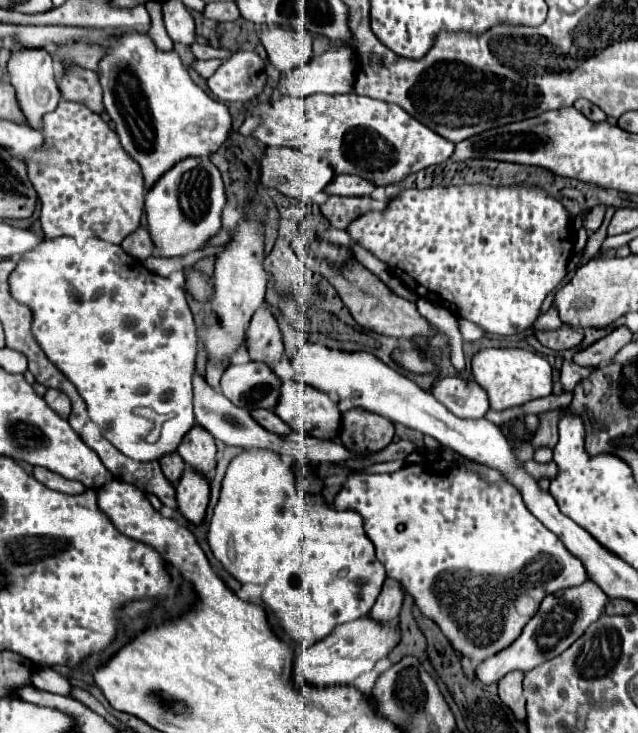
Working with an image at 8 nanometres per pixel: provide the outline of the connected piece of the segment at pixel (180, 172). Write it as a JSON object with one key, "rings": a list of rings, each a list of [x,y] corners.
{"rings":[[[183,159],[173,169],[169,169],[145,195],[145,213],[147,213],[147,229],[151,235],[153,245],[157,247],[161,257],[183,257],[193,251],[201,251],[213,235],[221,229],[221,211],[225,207],[225,187],[221,181],[219,169],[209,161],[203,159]]]}

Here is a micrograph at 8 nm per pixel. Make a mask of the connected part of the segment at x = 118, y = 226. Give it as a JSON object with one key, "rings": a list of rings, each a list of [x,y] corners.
{"rings":[[[61,101],[53,113],[43,117],[43,147],[27,161],[29,179],[39,193],[41,201],[41,227],[47,239],[75,237],[87,241],[89,237],[103,239],[107,243],[119,245],[129,233],[141,225],[143,215],[143,175],[141,167],[123,151],[119,137],[111,127],[85,105],[73,101]]]}

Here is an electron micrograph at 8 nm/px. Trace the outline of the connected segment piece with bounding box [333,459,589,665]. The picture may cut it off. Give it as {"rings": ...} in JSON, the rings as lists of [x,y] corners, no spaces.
{"rings":[[[423,459],[395,473],[353,473],[335,495],[333,507],[361,515],[367,537],[377,549],[377,559],[383,567],[387,565],[387,577],[401,583],[419,611],[435,621],[453,649],[469,657],[473,665],[511,645],[549,593],[577,587],[589,579],[583,563],[528,511],[513,485],[505,481],[487,483],[465,461]]]}

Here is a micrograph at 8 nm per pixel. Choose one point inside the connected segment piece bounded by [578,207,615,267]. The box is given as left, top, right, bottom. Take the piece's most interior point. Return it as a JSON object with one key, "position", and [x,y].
{"position":[595,240]}

